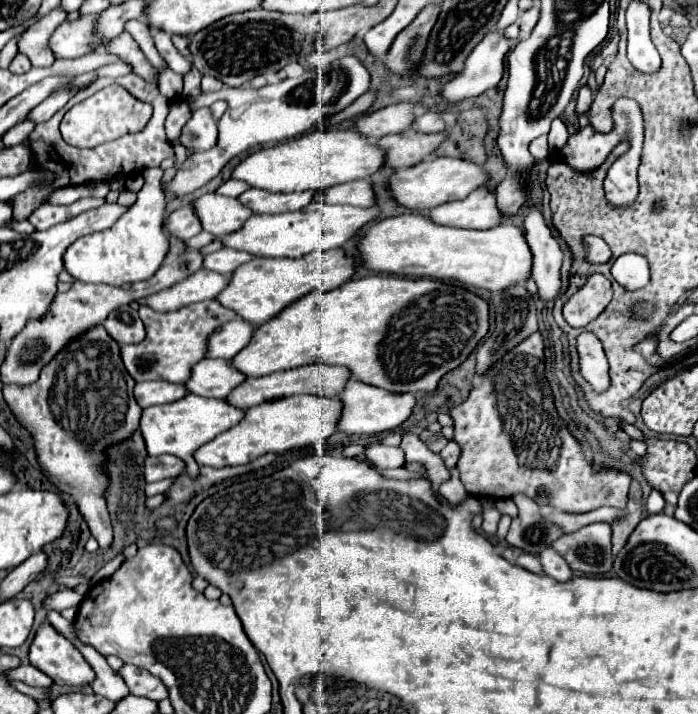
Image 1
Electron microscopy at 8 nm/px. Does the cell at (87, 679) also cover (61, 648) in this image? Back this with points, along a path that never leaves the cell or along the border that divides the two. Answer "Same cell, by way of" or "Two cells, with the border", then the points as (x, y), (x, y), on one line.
Same cell, by way of (71, 664)

